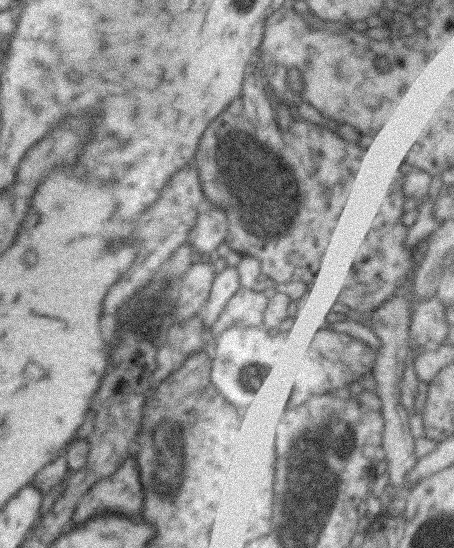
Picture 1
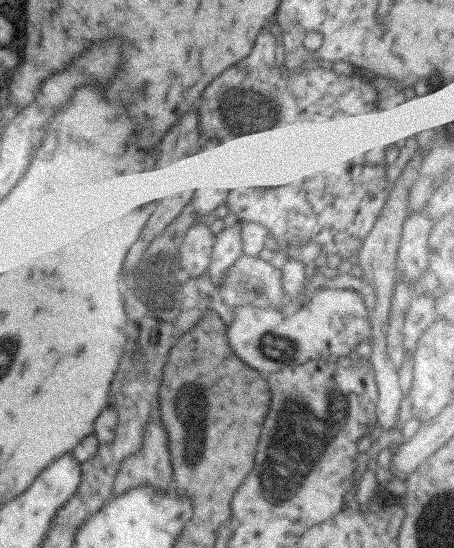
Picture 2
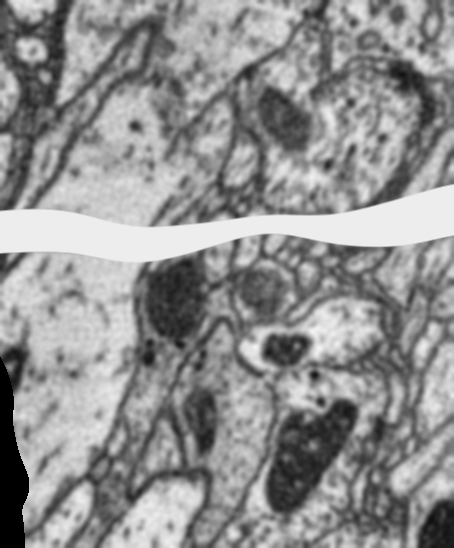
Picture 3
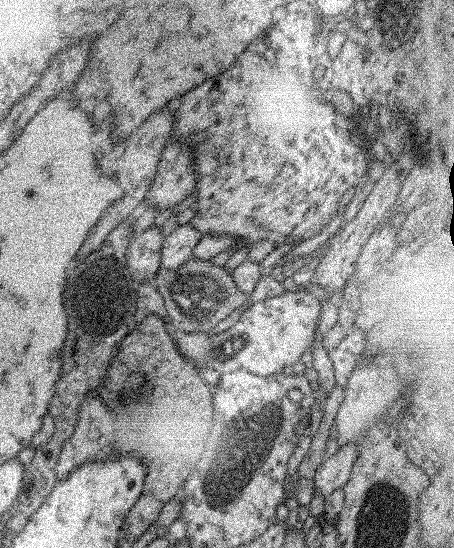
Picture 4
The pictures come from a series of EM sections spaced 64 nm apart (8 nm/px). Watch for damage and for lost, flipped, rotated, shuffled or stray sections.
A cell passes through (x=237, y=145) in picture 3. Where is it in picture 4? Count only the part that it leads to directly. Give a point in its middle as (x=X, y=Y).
(x=176, y=178)

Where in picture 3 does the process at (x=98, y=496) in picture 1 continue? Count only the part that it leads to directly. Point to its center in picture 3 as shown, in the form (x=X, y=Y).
(x=163, y=456)

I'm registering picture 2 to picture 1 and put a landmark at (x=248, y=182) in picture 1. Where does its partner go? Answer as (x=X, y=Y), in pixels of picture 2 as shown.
(x=238, y=118)

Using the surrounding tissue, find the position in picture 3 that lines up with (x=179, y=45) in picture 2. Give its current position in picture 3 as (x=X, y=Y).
(x=199, y=33)

